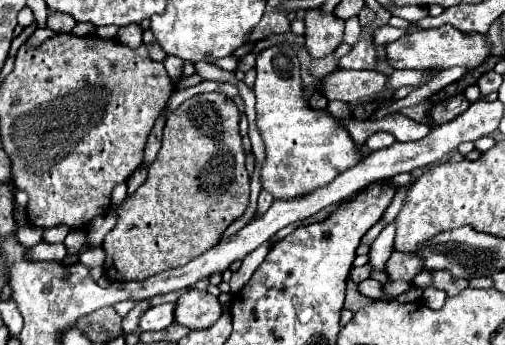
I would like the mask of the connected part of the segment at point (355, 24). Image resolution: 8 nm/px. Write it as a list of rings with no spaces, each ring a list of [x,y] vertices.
[[[353,16],[345,22],[345,42],[347,44],[355,44],[359,40],[359,34],[361,34],[361,28],[359,28],[359,18]]]

